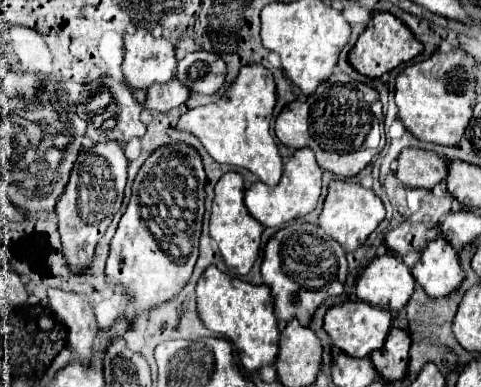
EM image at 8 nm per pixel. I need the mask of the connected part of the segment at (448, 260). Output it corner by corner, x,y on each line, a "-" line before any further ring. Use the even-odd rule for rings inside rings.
442,236
428,242
420,260
412,268
412,276
430,298
448,296
464,280
456,252
442,240

